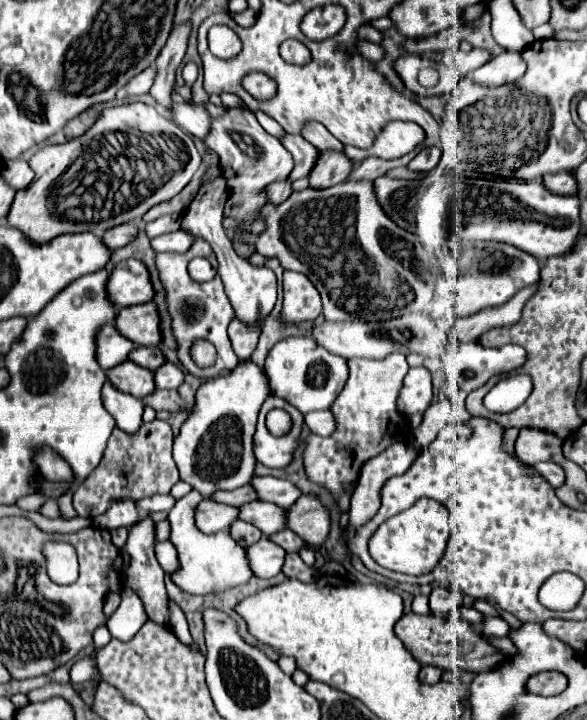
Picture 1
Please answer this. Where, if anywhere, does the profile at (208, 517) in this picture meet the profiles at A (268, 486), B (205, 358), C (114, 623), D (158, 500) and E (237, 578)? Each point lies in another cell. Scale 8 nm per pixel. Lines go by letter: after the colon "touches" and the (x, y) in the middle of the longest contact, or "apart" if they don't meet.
A: apart
B: apart
C: apart
D: apart
E: touches (199, 528)

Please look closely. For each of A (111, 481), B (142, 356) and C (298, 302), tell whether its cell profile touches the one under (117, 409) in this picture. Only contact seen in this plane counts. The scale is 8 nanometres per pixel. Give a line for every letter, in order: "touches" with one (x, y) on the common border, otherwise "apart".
A: touches (127, 431)
B: apart
C: apart

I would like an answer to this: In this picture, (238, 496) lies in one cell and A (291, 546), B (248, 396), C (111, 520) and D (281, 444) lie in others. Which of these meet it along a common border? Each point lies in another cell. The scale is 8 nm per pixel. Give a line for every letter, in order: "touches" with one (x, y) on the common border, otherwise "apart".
A: apart
B: touches (230, 490)
C: apart
D: apart

